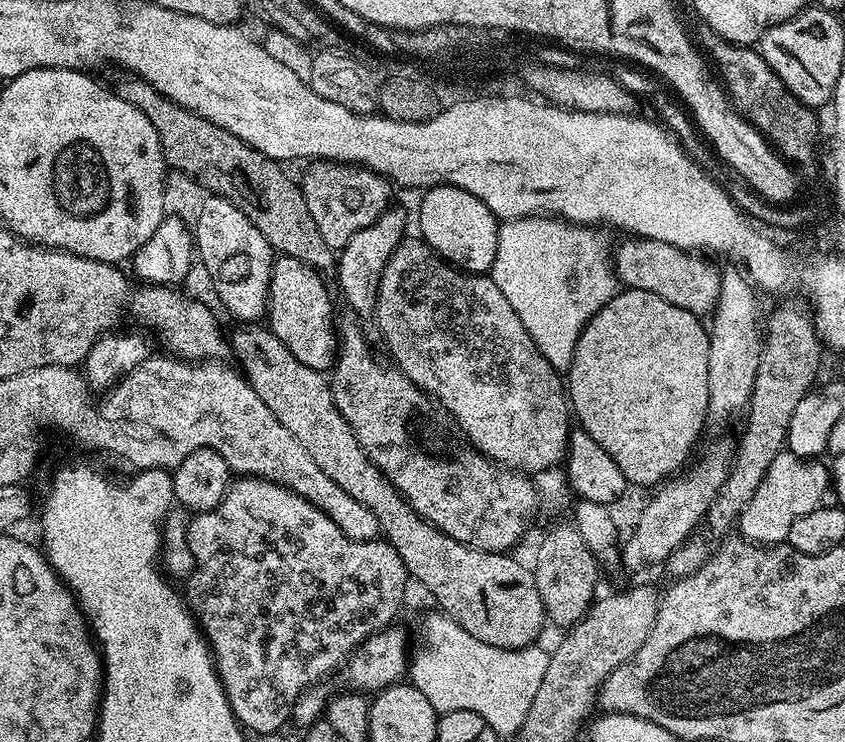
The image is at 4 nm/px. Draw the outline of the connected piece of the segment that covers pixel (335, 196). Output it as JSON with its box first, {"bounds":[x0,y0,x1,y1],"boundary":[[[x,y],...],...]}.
{"bounds":[299,160,393,250],"boundary":[[[313,160],[305,168],[308,169],[304,172],[304,180],[299,181],[300,193],[306,198],[306,207],[322,233],[326,246],[333,250],[344,248],[346,242],[350,242],[350,238],[358,234],[358,230],[366,230],[366,226],[370,226],[370,222],[374,222],[382,213],[388,211],[393,203],[393,185],[386,177],[379,176],[370,168],[362,168],[359,164],[339,164],[336,160]]]}

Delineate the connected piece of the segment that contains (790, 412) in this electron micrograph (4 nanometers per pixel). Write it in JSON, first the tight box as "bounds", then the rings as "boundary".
{"bounds":[706,302,822,537],"boundary":[[[796,302],[783,303],[786,305],[774,309],[772,317],[769,320],[767,317],[766,320],[758,374],[754,378],[754,390],[746,409],[748,421],[744,424],[744,433],[740,436],[736,456],[734,452],[731,457],[726,482],[722,490],[718,490],[706,517],[706,528],[716,536],[723,537],[723,532],[739,521],[742,510],[746,510],[746,502],[754,498],[754,490],[758,490],[771,462],[774,462],[780,452],[785,451],[790,418],[794,418],[798,402],[802,402],[802,398],[806,398],[806,394],[817,383],[822,345],[816,334],[816,325],[805,309],[803,312],[798,305],[792,303]]]}

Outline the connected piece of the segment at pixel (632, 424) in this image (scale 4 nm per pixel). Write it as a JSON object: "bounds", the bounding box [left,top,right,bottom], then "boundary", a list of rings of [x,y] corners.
{"bounds":[566,288,710,485],"boundary":[[[624,288],[620,293],[609,295],[605,304],[600,306],[598,314],[590,318],[590,322],[582,330],[579,336],[578,346],[574,346],[574,358],[570,362],[566,373],[566,391],[571,415],[579,427],[590,434],[614,462],[618,462],[618,468],[628,479],[629,485],[656,484],[675,477],[685,467],[688,455],[696,444],[704,424],[709,423],[708,403],[710,402],[710,386],[708,385],[708,367],[710,366],[710,342],[708,341],[708,328],[701,317],[695,316],[690,310],[682,310],[682,306],[674,306],[674,302],[666,302],[666,298],[658,298],[658,294],[650,294],[650,290],[634,290]]]}

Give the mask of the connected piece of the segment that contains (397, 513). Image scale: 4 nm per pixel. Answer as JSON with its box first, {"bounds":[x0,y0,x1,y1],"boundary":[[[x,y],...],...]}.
{"bounds":[230,322,546,650],"boundary":[[[248,322],[237,327],[240,329],[230,336],[230,352],[233,357],[236,355],[235,363],[239,371],[254,390],[254,394],[258,394],[258,398],[262,398],[262,402],[270,406],[274,418],[278,418],[278,422],[282,422],[282,426],[286,426],[286,430],[290,430],[290,434],[298,438],[302,450],[306,450],[306,454],[314,458],[314,463],[321,468],[322,474],[328,475],[333,482],[338,482],[338,486],[342,486],[342,490],[346,490],[346,494],[350,494],[354,502],[362,502],[362,506],[366,506],[366,510],[370,510],[370,514],[378,518],[383,539],[392,544],[394,550],[398,550],[406,570],[414,577],[415,583],[417,580],[441,604],[437,605],[444,615],[458,622],[462,630],[467,630],[470,634],[474,634],[474,638],[479,638],[490,646],[506,650],[533,647],[539,641],[536,639],[539,638],[544,624],[546,625],[546,613],[542,606],[542,598],[538,594],[533,569],[529,565],[527,568],[526,565],[519,564],[512,554],[483,552],[466,546],[418,515],[406,503],[396,487],[384,477],[382,470],[374,466],[366,450],[362,450],[354,430],[350,430],[346,418],[342,418],[338,406],[334,406],[329,377],[310,366],[302,366],[302,362],[298,362],[298,358],[294,358],[294,354],[290,354],[286,346],[282,346],[282,342],[272,333],[271,328],[267,326],[259,328],[260,326],[256,322]]]}

